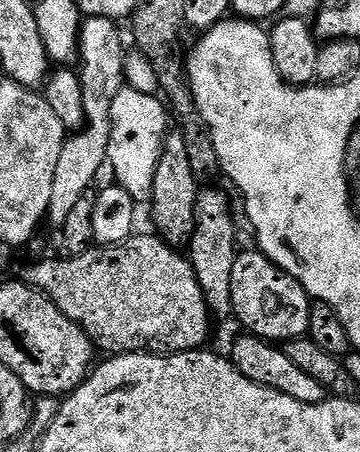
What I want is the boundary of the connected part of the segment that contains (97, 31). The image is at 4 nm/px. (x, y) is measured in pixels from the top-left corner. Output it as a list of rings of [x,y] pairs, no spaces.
[[[90,17],[82,24],[81,43],[79,46],[79,76],[83,87],[85,107],[85,128],[78,129],[66,140],[63,151],[59,155],[59,163],[55,163],[55,183],[51,183],[50,210],[68,211],[83,199],[85,193],[90,192],[94,187],[93,180],[97,172],[107,165],[109,155],[109,140],[111,139],[111,107],[117,94],[117,84],[121,82],[121,76],[125,73],[125,65],[121,62],[121,37],[117,34],[118,27],[112,20],[103,17]]]

